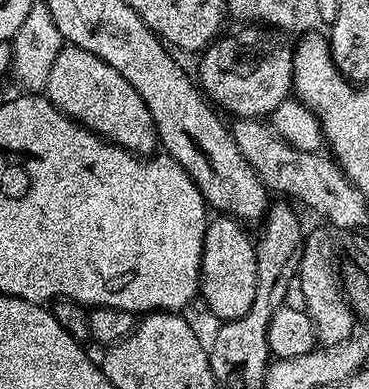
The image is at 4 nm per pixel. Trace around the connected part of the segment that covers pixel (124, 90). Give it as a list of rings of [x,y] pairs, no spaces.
[[[64,44],[49,71],[45,96],[60,113],[103,141],[139,155],[156,152],[155,124],[145,99],[133,91],[129,79],[125,79],[121,71],[109,67],[105,59],[97,59],[97,55],[85,51],[80,45]]]

